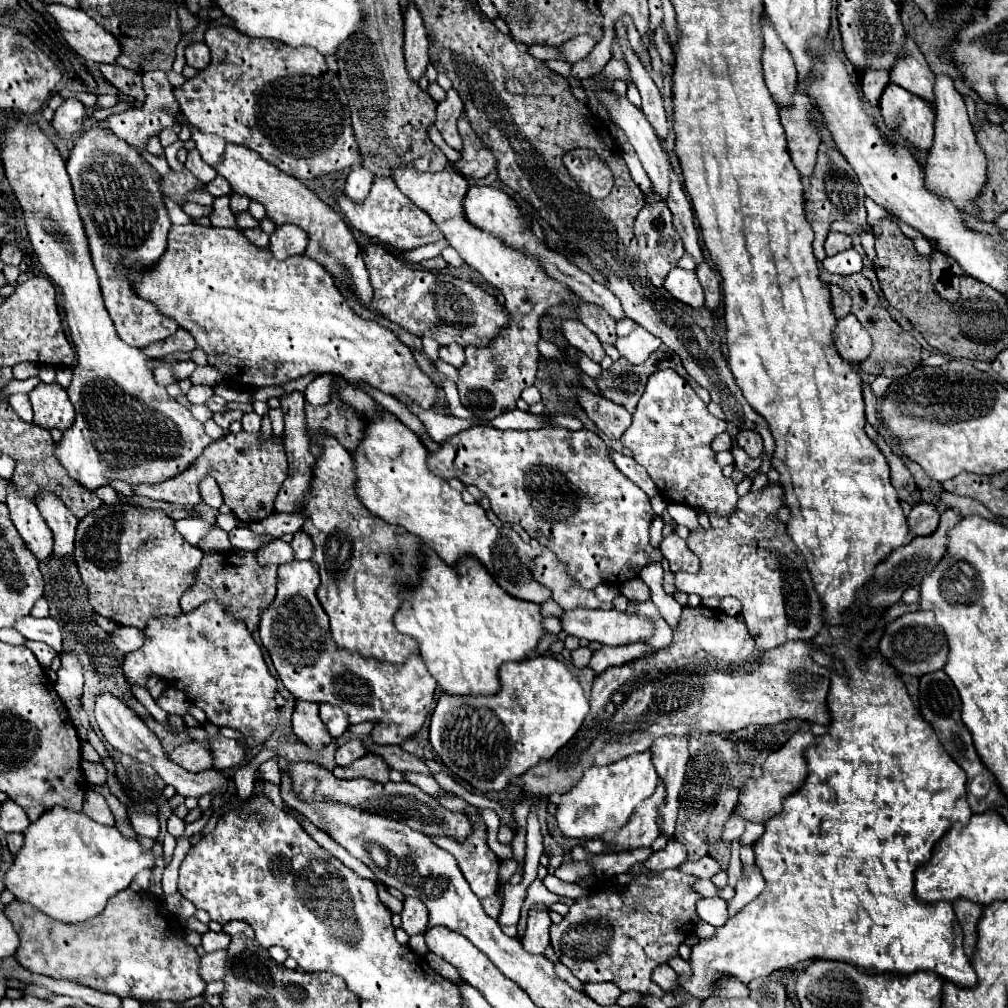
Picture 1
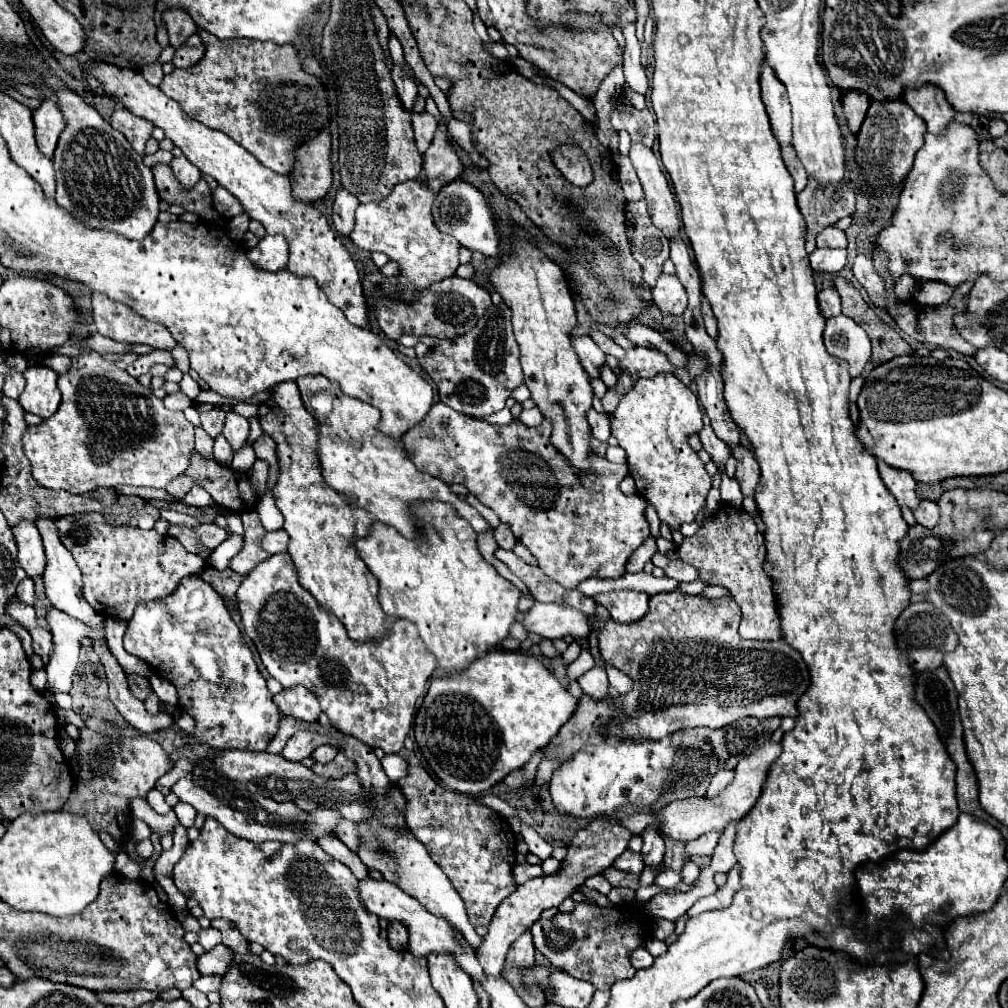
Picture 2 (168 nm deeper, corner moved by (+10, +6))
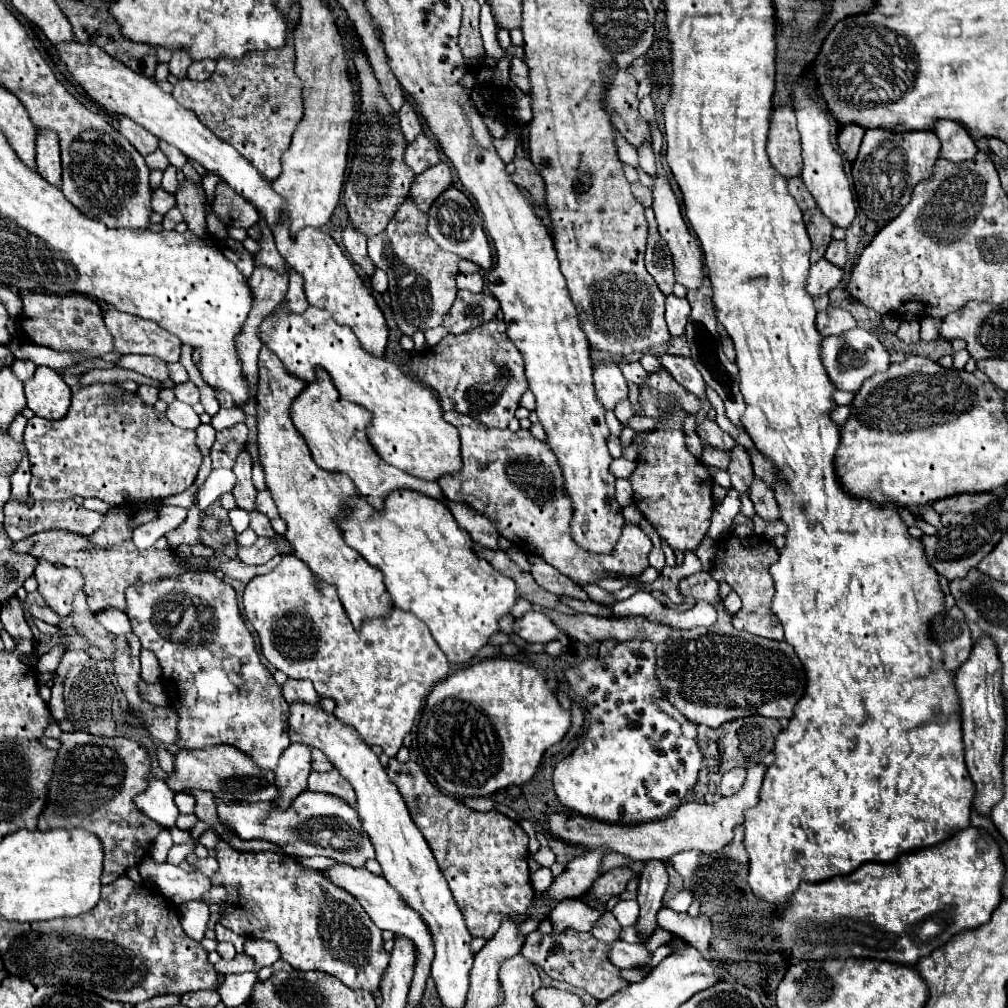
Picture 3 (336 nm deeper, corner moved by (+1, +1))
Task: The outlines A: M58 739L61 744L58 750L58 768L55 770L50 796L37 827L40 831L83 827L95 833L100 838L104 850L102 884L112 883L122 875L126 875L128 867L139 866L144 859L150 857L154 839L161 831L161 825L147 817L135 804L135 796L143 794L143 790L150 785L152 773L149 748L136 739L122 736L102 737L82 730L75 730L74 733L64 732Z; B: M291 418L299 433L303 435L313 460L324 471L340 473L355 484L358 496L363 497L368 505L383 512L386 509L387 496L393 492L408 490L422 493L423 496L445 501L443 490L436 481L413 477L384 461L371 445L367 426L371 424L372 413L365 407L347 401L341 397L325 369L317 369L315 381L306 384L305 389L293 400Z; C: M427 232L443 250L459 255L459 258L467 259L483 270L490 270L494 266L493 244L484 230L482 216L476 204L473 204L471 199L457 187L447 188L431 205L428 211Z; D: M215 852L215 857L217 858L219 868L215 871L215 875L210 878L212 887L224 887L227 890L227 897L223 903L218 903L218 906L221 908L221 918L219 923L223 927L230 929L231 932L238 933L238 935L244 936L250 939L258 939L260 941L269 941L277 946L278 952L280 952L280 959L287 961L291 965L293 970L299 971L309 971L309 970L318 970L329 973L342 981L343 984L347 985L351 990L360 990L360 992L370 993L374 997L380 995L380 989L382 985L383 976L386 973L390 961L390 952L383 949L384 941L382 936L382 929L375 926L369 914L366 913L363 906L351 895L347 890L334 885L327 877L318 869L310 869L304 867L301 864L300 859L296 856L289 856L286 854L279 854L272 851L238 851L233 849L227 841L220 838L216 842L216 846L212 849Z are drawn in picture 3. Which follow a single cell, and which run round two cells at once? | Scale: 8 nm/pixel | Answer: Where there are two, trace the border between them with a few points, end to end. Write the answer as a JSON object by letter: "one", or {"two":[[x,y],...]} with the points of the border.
{"A":"one","B":"one","C":"one","D":"one"}

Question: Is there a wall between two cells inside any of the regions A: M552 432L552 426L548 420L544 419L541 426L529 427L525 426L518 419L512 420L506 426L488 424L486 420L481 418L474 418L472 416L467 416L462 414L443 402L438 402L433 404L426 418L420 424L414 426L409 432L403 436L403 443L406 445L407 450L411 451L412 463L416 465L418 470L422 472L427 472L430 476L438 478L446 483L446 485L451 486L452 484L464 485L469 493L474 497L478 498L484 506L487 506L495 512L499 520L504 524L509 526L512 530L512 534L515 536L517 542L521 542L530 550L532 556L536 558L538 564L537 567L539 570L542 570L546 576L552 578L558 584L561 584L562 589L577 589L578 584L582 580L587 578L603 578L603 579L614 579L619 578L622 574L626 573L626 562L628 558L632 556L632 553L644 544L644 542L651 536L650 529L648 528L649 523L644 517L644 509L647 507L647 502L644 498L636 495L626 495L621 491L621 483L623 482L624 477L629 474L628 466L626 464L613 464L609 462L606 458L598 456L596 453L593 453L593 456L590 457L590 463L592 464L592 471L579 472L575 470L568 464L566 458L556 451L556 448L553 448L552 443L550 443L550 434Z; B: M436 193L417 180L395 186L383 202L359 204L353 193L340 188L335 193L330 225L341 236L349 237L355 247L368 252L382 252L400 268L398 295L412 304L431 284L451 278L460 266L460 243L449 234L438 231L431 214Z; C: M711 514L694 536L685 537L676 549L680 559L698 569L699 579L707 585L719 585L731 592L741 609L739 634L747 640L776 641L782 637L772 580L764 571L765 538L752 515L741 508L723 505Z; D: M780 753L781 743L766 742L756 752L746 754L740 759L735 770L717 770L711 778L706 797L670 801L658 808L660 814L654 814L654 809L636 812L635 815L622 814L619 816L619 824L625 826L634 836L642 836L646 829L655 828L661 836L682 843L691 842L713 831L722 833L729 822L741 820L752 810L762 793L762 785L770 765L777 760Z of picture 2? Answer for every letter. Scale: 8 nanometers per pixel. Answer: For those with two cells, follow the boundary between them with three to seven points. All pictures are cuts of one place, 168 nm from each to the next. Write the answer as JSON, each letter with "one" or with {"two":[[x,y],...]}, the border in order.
{"A":"one","B":{"two":[[359,204],[354,213],[354,225],[349,236]]},"C":"one","D":{"two":[[733,770],[734,774],[731,781],[716,795],[706,797]]}}

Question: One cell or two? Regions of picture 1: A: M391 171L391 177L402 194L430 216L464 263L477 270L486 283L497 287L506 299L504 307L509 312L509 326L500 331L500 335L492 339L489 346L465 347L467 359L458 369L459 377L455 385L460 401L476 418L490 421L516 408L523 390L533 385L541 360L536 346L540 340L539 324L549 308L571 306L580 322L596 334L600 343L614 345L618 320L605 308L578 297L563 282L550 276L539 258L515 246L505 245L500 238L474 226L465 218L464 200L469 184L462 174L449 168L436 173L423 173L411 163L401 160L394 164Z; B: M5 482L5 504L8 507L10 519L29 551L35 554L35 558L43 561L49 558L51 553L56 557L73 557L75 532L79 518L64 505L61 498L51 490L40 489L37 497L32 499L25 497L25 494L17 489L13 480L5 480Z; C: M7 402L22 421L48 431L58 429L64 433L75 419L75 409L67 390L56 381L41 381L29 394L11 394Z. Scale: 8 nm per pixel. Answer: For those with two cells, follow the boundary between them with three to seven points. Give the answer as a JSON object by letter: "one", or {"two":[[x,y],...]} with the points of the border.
{"A":"one","B":{"two":[[35,499],[35,505],[52,533],[53,552]]},"C":{"two":[[28,394],[31,408],[33,422]]}}

